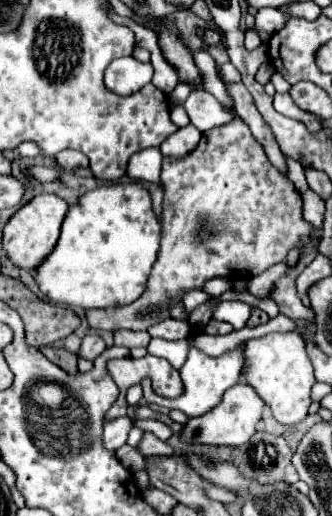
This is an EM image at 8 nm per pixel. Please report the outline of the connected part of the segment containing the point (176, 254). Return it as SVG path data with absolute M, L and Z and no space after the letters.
M231 122L219 130L209 130L203 134L199 146L181 160L163 160L161 182L165 186L163 200L163 238L153 274L147 284L143 298L135 300L131 306L117 306L107 310L87 310L87 322L95 330L147 330L149 326L167 318L167 306L163 306L163 290L183 298L187 288L201 288L205 280L223 278L251 278L265 272L269 266L285 260L287 252L299 244L299 236L311 232L301 216L301 194L295 190L279 170L267 162L263 146L255 142L251 130L243 122Z

